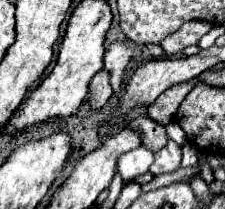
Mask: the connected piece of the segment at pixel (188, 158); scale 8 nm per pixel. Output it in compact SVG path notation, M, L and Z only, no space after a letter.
M187 143L186 145L183 146L182 163L181 163L182 168L190 167L198 162L198 156L196 150L198 152L198 149L192 143Z

